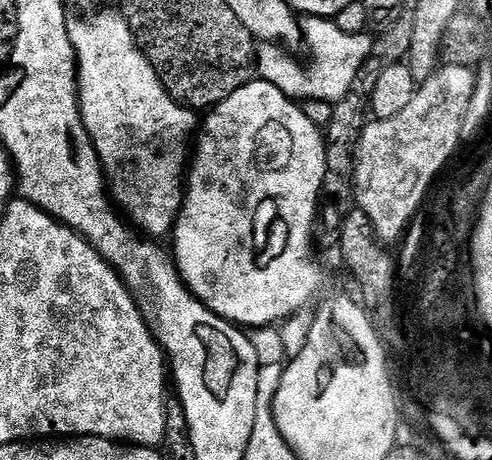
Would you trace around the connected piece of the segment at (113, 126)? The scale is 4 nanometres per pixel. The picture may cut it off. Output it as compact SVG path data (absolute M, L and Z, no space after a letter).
M101 16L100 20L92 20L92 24L80 24L80 28L72 28L70 42L76 44L80 123L87 130L88 137L96 148L96 154L110 181L115 203L122 212L124 207L123 215L133 225L136 223L141 228L141 233L171 233L176 223L176 213L182 207L182 181L186 176L184 147L188 144L188 133L196 128L192 117L180 112L181 108L176 108L176 105L164 96L164 92L160 91L160 85L153 79L147 64L144 64L144 60L141 60L132 48L128 31L125 31L123 24L115 23L114 18L106 19Z

